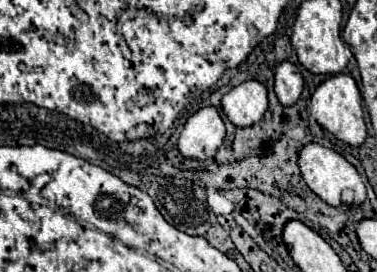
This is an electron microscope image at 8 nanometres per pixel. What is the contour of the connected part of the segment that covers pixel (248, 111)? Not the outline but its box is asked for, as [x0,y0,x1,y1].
[221,81,267,127]

